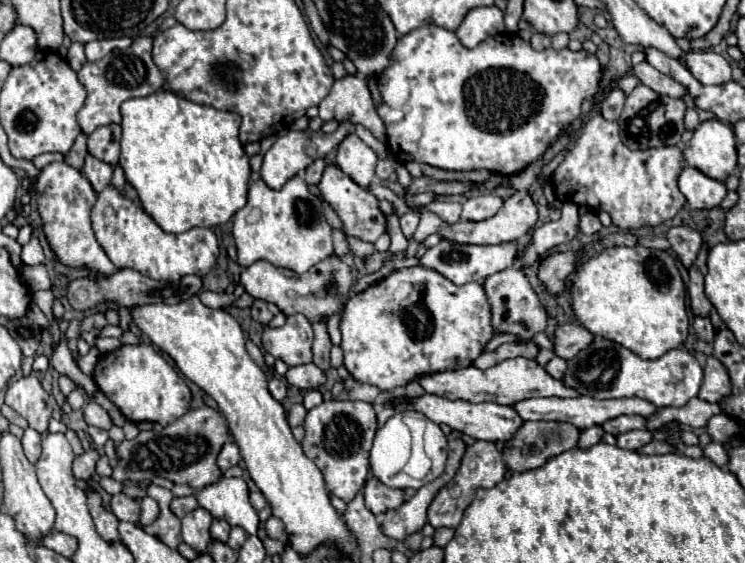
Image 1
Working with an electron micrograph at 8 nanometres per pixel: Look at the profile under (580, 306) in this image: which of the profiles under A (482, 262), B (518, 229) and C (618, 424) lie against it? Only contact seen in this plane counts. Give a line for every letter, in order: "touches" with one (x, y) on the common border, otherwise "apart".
A: apart
B: apart
C: apart

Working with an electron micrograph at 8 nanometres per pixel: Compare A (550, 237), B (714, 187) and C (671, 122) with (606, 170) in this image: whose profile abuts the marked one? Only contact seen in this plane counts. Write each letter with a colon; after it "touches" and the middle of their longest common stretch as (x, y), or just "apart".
A: touches (573, 202)
B: touches (678, 186)
C: touches (638, 149)

